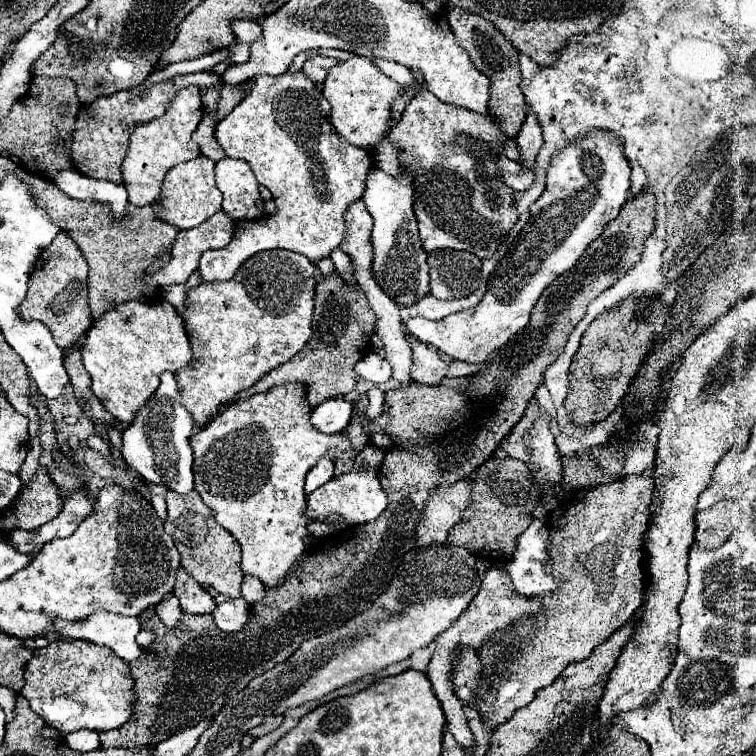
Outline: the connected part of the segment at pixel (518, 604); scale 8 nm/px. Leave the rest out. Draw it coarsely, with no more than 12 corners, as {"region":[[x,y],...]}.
{"region":[[504,570],[484,574],[474,602],[436,638],[426,676],[466,754],[474,736],[454,694],[458,650],[542,610]]}

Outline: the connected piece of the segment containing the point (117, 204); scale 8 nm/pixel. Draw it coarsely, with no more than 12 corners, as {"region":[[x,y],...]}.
{"region":[[60,170],[48,182],[74,200],[106,204],[116,220],[126,216],[122,184]]}

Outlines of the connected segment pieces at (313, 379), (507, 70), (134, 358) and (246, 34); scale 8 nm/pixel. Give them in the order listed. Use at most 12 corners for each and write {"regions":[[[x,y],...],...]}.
{"regions":[[[316,280],[312,338],[238,398],[286,382],[314,408],[354,390],[376,314],[360,284]],[[450,8],[456,42],[490,78],[488,112],[508,138],[526,118],[520,52],[492,22]],[[166,300],[124,302],[82,348],[94,396],[128,424],[164,370],[188,366]],[[236,18],[230,22],[234,34],[252,44],[262,36],[254,20]]]}

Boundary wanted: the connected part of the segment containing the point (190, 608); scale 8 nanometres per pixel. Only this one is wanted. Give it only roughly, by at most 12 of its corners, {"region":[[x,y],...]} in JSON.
{"region":[[184,568],[174,596],[186,614],[212,614],[214,598]]}

